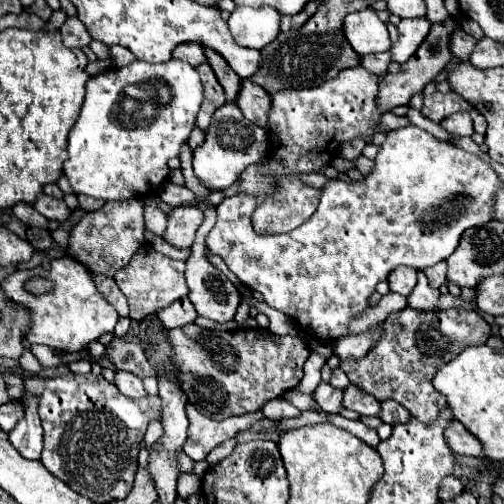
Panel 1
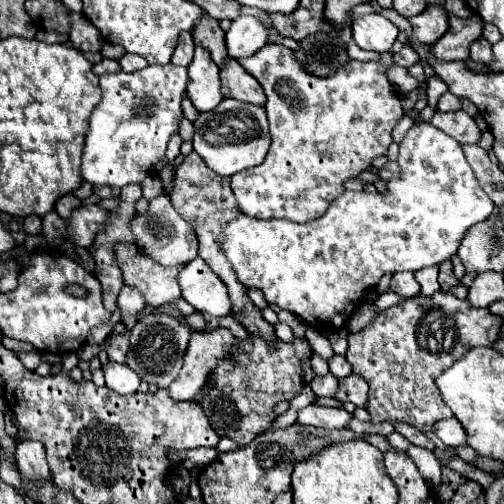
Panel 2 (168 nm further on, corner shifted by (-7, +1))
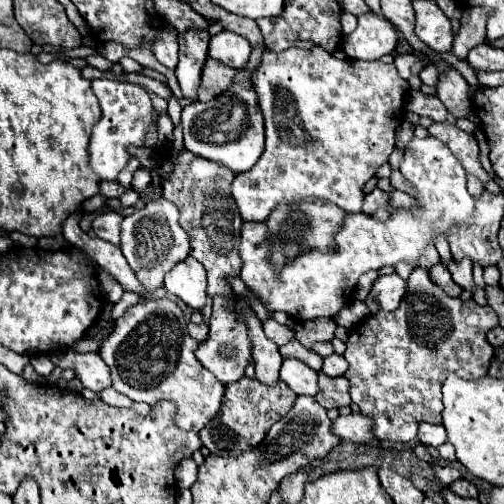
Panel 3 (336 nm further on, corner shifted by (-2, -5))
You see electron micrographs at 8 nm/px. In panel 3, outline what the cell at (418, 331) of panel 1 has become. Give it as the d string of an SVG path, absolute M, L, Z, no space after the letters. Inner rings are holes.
M415 268L407 280L407 292L393 312L377 312L363 318L347 338L345 360L349 362L349 370L345 378L349 380L351 400L359 406L361 414L373 418L375 428L373 434L377 440L389 442L411 442L417 436L419 422L441 424L441 384L445 382L449 372L459 374L465 380L479 380L487 376L489 364L493 360L493 346L487 342L487 330L499 324L497 314L489 306L479 306L475 300L463 302L461 298L447 296L437 284L431 282L429 272L423 268Z

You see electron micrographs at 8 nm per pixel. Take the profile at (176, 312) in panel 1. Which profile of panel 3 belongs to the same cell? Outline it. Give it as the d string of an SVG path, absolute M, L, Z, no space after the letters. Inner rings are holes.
M189 324L189 334L197 340L197 342L205 342L207 340L207 336L209 336L209 326L207 324Z

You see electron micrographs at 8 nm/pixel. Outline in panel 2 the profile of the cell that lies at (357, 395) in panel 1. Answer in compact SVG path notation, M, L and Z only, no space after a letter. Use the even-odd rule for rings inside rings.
M350 374L348 378L340 380L336 400L340 400L342 404L348 400L354 406L366 408L368 406L368 384L366 384L366 380L356 376L356 374Z

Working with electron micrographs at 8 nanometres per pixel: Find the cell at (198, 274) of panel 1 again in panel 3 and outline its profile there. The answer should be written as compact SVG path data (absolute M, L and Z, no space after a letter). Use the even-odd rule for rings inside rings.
M187 256L185 260L177 262L165 274L165 288L173 296L181 298L189 308L203 310L207 300L207 278L203 264L197 262L193 256Z

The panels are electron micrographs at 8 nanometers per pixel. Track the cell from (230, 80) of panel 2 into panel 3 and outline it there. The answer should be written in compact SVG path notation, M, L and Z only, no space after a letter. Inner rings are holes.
M213 58L205 60L203 72L201 72L201 84L199 84L199 102L207 102L211 98L215 98L217 94L225 92L231 84L231 80L235 78L237 70L231 70L219 62L215 62Z

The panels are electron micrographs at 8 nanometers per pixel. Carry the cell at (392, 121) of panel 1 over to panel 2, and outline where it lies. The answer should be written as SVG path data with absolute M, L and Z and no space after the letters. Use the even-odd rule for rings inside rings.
M436 112L430 120L432 126L438 130L446 132L448 136L456 138L460 144L476 144L480 140L480 128L476 126L474 118L468 116L466 112L452 112L452 114L442 114Z

